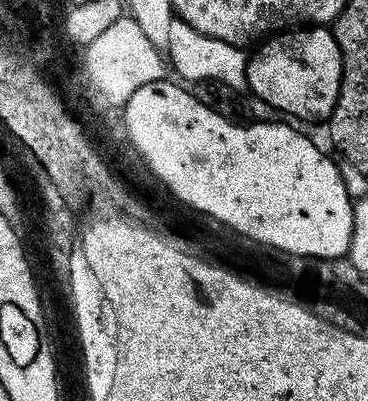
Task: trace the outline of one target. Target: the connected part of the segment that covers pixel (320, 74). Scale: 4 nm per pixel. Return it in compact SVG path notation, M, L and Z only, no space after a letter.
M325 25L289 29L266 38L261 45L254 55L248 56L245 64L245 87L253 90L255 98L262 99L267 106L274 107L285 115L294 115L297 119L328 120L330 113L335 109L341 84L341 46L335 41L332 30Z

